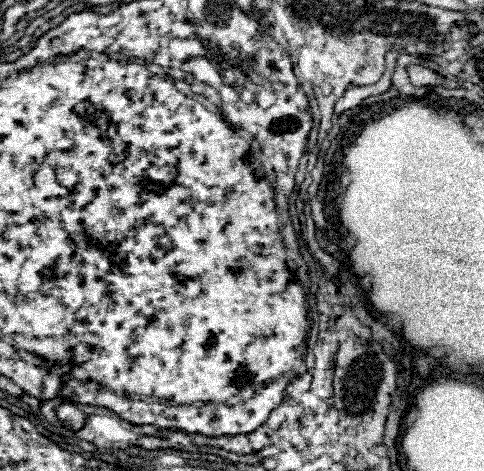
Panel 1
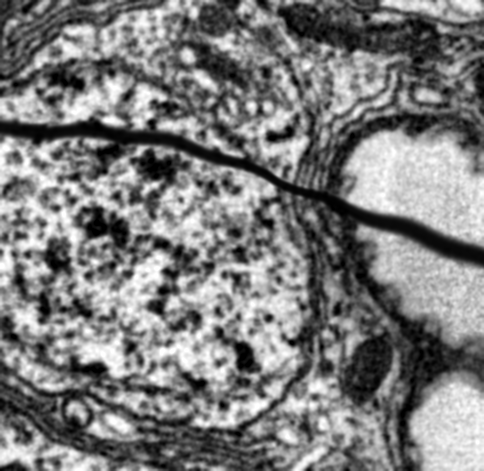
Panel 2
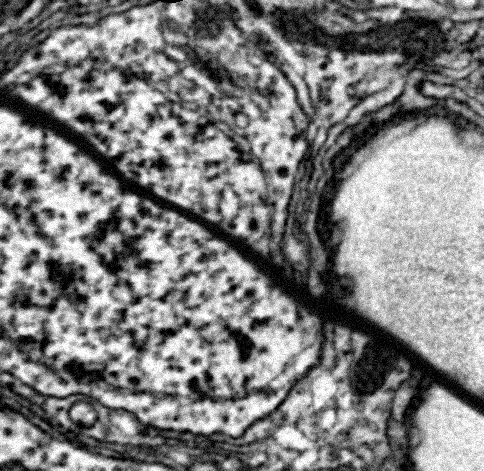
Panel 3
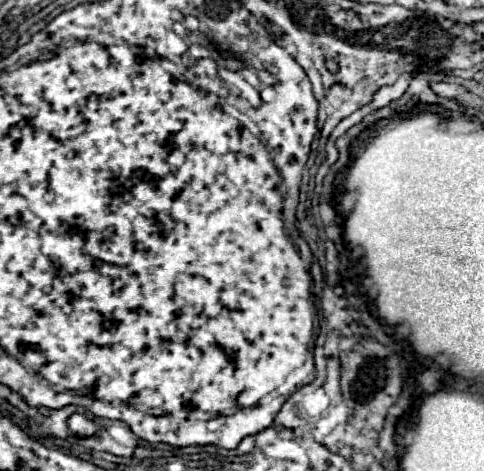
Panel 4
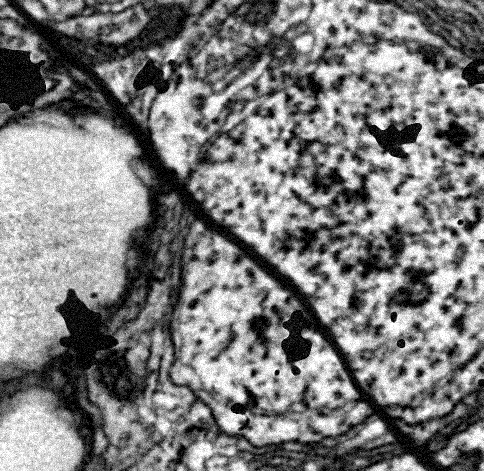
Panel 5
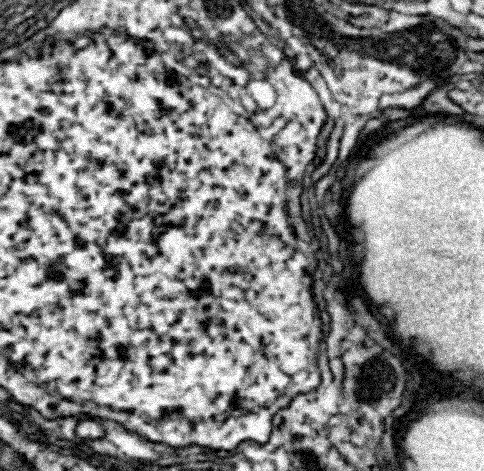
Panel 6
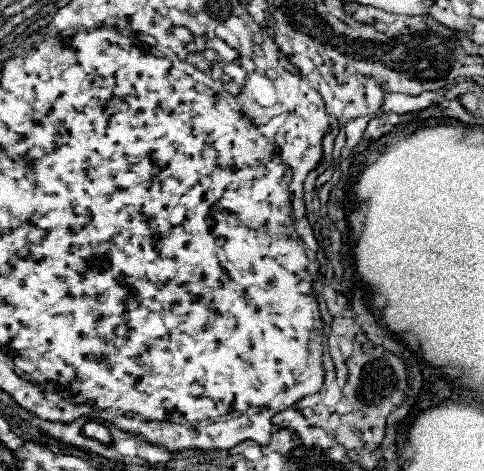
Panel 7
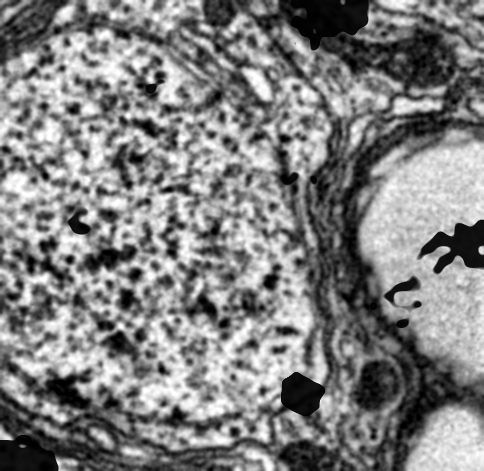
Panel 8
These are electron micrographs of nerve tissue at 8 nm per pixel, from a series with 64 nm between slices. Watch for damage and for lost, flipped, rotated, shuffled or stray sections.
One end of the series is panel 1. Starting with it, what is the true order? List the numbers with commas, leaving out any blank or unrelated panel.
1, 2, 3, 4, 5, 6, 7, 8

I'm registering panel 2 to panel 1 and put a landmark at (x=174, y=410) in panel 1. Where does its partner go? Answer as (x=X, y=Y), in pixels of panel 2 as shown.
(x=177, y=398)

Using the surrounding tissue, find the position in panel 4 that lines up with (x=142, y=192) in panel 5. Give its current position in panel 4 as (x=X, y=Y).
(x=355, y=203)

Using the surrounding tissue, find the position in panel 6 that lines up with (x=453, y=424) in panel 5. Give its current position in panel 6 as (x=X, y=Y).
(x=14, y=412)

